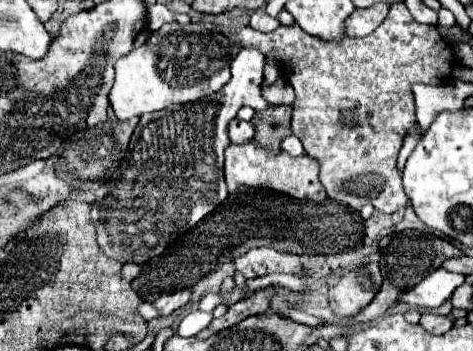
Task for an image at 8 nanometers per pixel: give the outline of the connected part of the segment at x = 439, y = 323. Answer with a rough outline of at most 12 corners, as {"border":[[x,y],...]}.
{"border":[[424,312],[420,326],[430,334],[452,328],[448,316]]}

